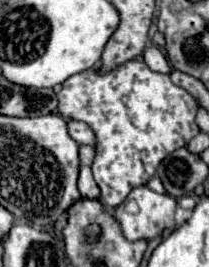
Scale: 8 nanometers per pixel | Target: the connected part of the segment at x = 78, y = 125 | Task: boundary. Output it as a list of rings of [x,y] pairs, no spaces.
[[[67,120],[67,130],[69,136],[77,142],[77,144],[91,144],[95,146],[95,138],[93,138],[93,130],[79,120]]]

